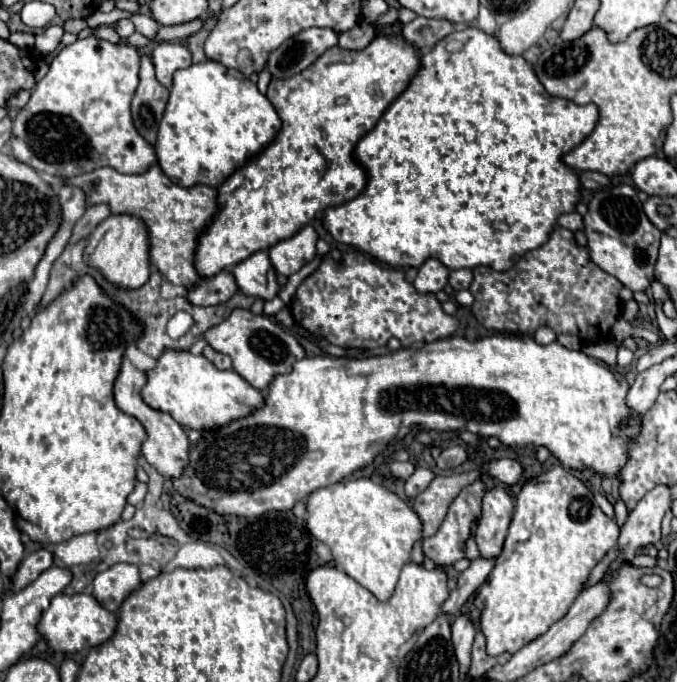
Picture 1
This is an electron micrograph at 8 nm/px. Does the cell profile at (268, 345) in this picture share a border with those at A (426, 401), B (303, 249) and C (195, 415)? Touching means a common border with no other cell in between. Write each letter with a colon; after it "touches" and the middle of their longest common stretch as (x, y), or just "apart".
A: touches (283, 373)
B: apart
C: touches (246, 381)

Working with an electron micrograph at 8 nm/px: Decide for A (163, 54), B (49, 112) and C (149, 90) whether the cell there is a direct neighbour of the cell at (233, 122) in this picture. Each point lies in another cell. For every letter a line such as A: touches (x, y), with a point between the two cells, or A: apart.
A: touches (176, 71)
B: touches (155, 154)
C: touches (161, 118)

